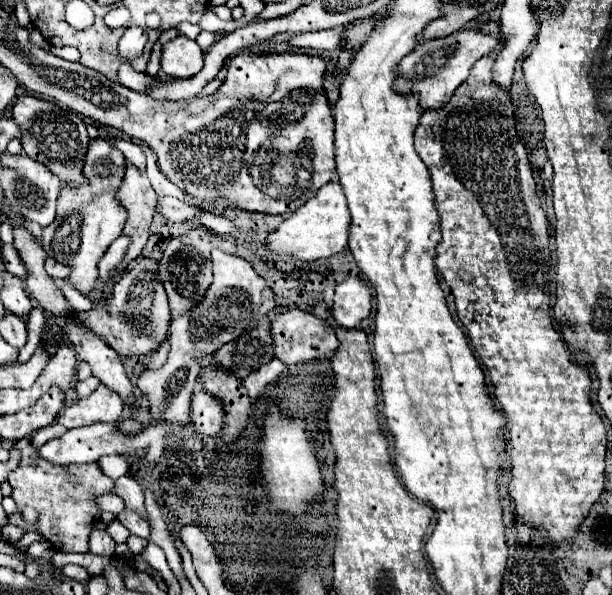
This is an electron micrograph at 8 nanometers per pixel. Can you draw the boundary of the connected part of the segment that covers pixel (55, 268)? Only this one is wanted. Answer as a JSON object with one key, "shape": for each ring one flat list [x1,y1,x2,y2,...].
{"shape":[[46,258,46,274,52,276,52,278,66,278,70,272,68,266,56,262,54,258]]}

